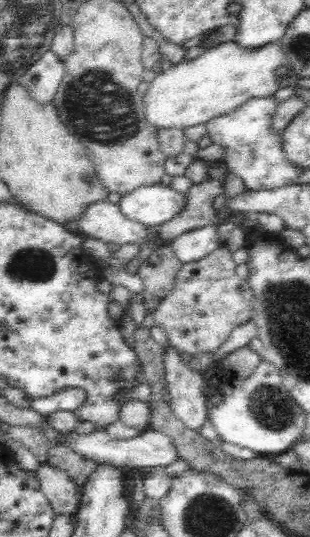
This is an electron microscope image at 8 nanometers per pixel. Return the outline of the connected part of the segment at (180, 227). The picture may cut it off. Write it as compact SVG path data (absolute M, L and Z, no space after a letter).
M209 179L202 183L192 184L186 193L184 207L174 213L168 221L159 225L156 231L158 245L168 245L183 233L204 227L204 225L222 224L216 218L212 202L224 191L223 181Z

